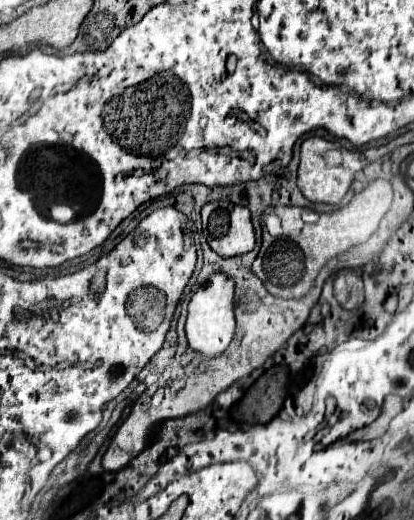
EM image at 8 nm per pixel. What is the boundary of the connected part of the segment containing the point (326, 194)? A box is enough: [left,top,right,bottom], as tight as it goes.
[297,137,365,203]

